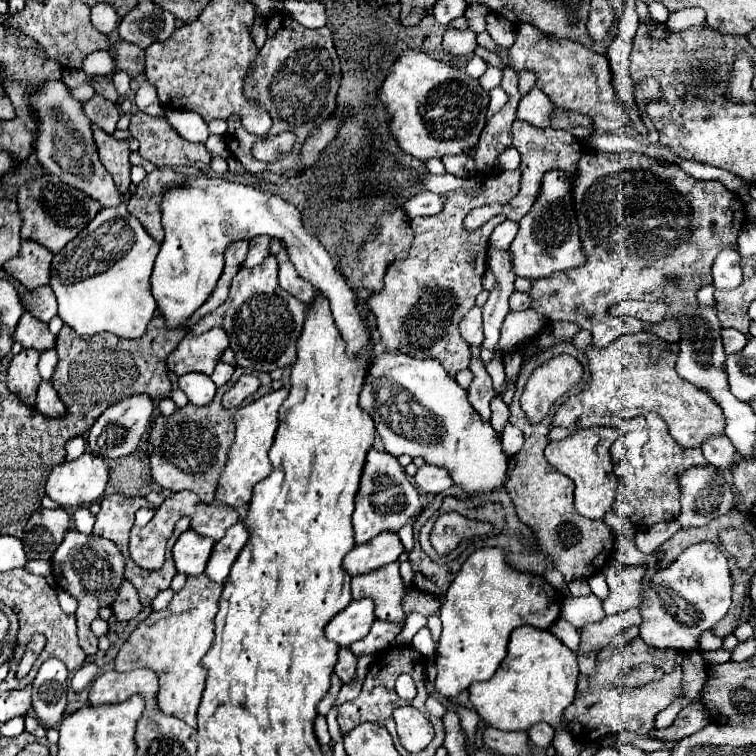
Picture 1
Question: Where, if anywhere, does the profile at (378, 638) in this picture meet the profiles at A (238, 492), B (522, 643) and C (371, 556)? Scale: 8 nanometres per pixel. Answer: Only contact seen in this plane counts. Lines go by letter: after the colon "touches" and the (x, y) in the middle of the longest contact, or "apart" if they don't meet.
A: apart
B: apart
C: apart

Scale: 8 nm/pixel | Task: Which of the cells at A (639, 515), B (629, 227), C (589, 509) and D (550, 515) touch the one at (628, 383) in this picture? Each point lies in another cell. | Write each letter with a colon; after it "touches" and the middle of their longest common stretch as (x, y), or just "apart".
A: touches (665, 426)
B: touches (669, 341)
C: touches (596, 426)
D: touches (589, 373)

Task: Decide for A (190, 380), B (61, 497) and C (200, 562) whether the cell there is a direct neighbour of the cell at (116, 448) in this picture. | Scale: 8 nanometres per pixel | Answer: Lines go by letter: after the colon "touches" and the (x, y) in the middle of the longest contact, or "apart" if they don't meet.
A: apart
B: touches (96, 455)
C: apart

